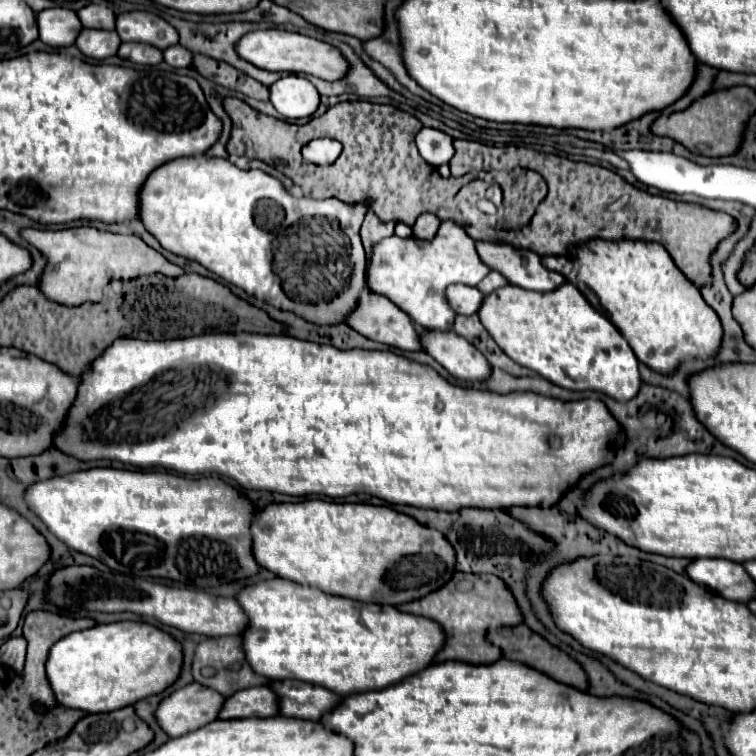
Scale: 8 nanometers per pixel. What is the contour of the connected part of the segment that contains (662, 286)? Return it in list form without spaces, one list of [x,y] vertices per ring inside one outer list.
[[[584,242],[584,246],[576,246],[576,254],[572,254],[572,258],[548,256],[542,258],[542,264],[578,286],[584,298],[620,330],[636,358],[656,372],[668,374],[680,362],[714,356],[720,348],[722,326],[716,312],[712,312],[704,298],[700,298],[700,290],[696,290],[680,270],[676,270],[676,264],[664,246],[656,242]]]

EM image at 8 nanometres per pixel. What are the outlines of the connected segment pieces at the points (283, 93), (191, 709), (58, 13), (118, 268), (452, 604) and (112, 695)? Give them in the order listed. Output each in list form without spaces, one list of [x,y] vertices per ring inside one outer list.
[[[284,76],[270,86],[270,100],[284,118],[308,118],[320,106],[320,94],[304,76]]]
[[[192,682],[164,698],[156,710],[156,718],[170,738],[184,736],[216,720],[224,698],[226,696],[216,694],[216,690]]]
[[[48,8],[38,14],[40,40],[48,46],[72,46],[82,30],[82,22],[74,10]]]
[[[28,228],[22,230],[22,238],[34,244],[48,258],[40,290],[46,294],[46,298],[64,306],[100,302],[104,280],[108,284],[118,274],[120,280],[130,280],[144,274],[164,274],[172,278],[184,274],[180,266],[168,262],[160,252],[152,250],[138,236],[132,234],[112,234],[96,228],[68,228],[68,230]]]
[[[456,572],[452,582],[442,586],[438,592],[428,594],[424,600],[414,600],[410,604],[398,606],[410,614],[426,616],[440,622],[448,634],[446,648],[438,654],[436,662],[444,660],[460,660],[466,664],[490,664],[502,658],[500,648],[486,640],[486,632],[490,624],[522,624],[522,612],[504,584],[494,574],[464,574]]]
[[[114,622],[72,632],[56,642],[46,672],[60,704],[96,714],[132,706],[142,698],[164,692],[178,680],[182,662],[184,650],[168,632],[146,622]]]

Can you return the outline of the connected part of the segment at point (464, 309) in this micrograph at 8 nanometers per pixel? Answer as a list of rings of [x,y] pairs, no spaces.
[[[456,284],[456,286],[448,286],[448,304],[452,304],[452,310],[456,314],[476,314],[480,304],[482,304],[484,294],[478,288],[472,286],[464,286],[464,284]]]

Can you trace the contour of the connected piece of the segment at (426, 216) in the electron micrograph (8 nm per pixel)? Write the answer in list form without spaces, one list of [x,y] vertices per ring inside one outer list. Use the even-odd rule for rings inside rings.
[[[424,212],[424,214],[418,216],[418,220],[416,220],[416,224],[412,226],[412,230],[414,230],[414,236],[416,236],[416,238],[430,240],[432,234],[438,232],[438,226],[440,226],[440,220],[438,220],[434,214]]]

